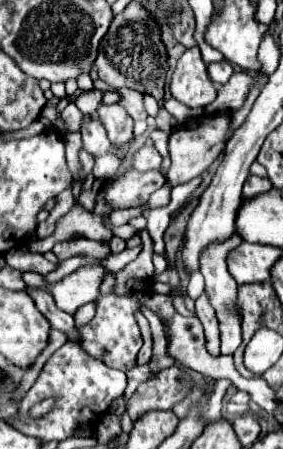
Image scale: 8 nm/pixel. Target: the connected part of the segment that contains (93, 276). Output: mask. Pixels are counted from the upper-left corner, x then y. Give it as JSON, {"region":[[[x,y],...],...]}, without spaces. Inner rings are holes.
{"region":[[[85,265],[51,285],[45,283],[45,279],[37,273],[23,273],[23,281],[47,287],[53,293],[55,303],[69,315],[75,315],[75,311],[81,305],[95,299],[95,287],[99,287],[99,279],[103,279],[103,275],[105,275],[105,267]]]}

